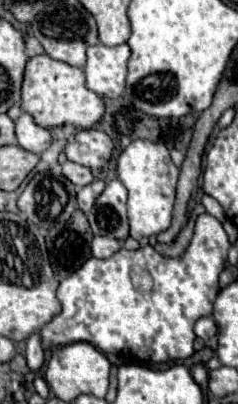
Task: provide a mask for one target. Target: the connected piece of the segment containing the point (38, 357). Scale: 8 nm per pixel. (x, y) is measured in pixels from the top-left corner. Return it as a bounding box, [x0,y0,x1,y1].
[26,333,44,371]

